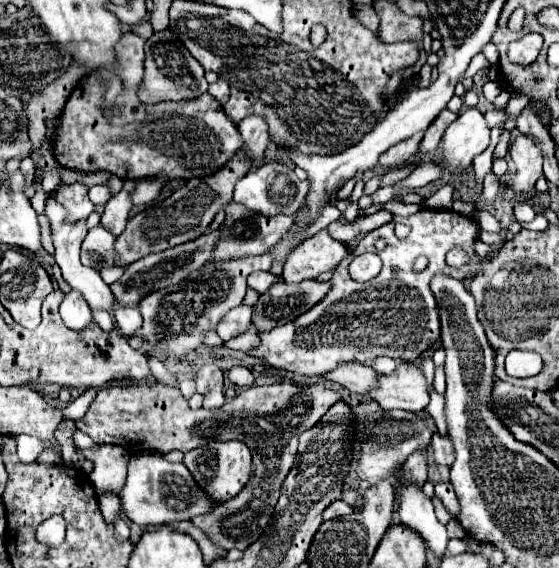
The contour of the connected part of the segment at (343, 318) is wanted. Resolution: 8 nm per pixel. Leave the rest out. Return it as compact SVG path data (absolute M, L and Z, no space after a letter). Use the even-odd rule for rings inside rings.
M423 209L415 215L409 217L393 217L393 221L369 231L359 243L357 247L333 269L333 277L331 277L331 289L325 295L325 299L321 299L317 305L313 305L309 311L305 311L303 315L299 315L295 321L289 321L281 327L275 327L271 331L259 333L261 337L261 345L257 349L251 351L251 355L261 357L267 361L267 365L277 367L277 369L287 369L293 373L301 373L301 375L325 375L333 369L337 369L341 363L363 363L363 365L371 365L377 357L393 357L393 359L403 359L403 361L415 361L421 357L421 353L425 353L427 349L435 347L435 343L441 341L441 321L439 321L439 307L437 307L437 299L429 287L431 279L435 275L451 275L451 267L447 267L445 263L445 255L453 245L463 245L467 249L467 253L471 255L473 263L469 269L475 269L479 265L479 255L473 251L473 243L479 239L479 225L461 213L455 213L451 209L443 209L443 211L435 211L435 209ZM397 223L405 223L411 227L409 235L401 241L395 237L393 227ZM377 239L385 239L387 247L383 251L379 251L375 247ZM359 253L377 253L383 261L383 269L381 273L367 281L367 283L357 283L349 277L347 265L351 263L351 259ZM419 255L425 255L429 259L427 267L423 271L415 271L415 259Z

